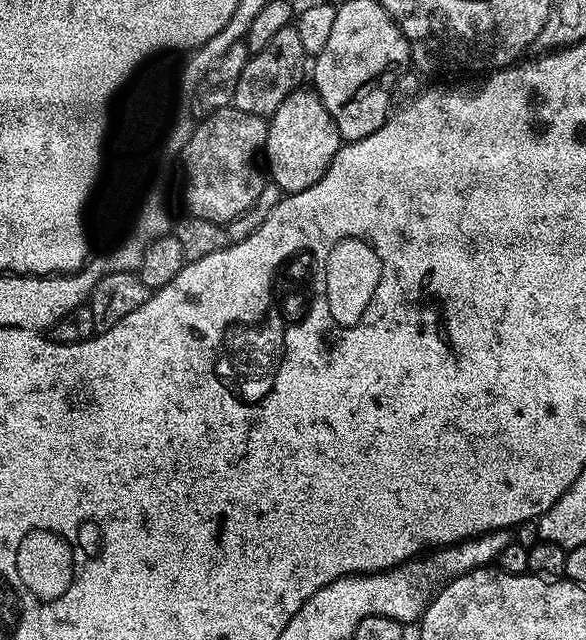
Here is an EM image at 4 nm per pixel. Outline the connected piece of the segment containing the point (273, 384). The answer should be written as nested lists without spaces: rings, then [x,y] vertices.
[[[231,316],[230,322],[221,326],[221,338],[217,338],[217,346],[213,346],[213,378],[237,406],[245,406],[245,410],[257,410],[257,406],[265,406],[269,398],[273,398],[273,390],[277,390],[277,378],[281,378],[281,366],[285,366],[287,353],[287,336],[291,330],[281,330],[281,318],[277,322],[265,322],[265,318],[257,318],[257,326],[249,322],[249,326],[241,326],[241,318]]]

